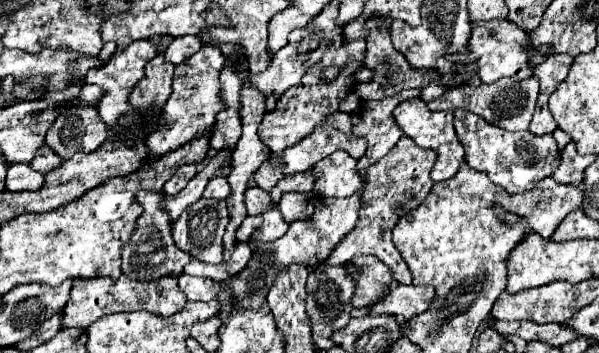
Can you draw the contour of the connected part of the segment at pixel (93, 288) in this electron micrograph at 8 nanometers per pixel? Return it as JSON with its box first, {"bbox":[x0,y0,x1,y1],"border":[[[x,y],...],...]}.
{"bbox":[63,276,187,328],"border":[[[123,276],[119,280],[75,280],[71,298],[65,306],[63,314],[63,326],[77,326],[77,328],[87,328],[93,324],[97,318],[105,314],[115,314],[115,312],[133,312],[133,310],[147,310],[159,316],[171,316],[183,308],[187,298],[183,296],[177,276],[161,276],[159,280],[149,280],[149,282],[139,282],[131,280],[129,276]]]}

